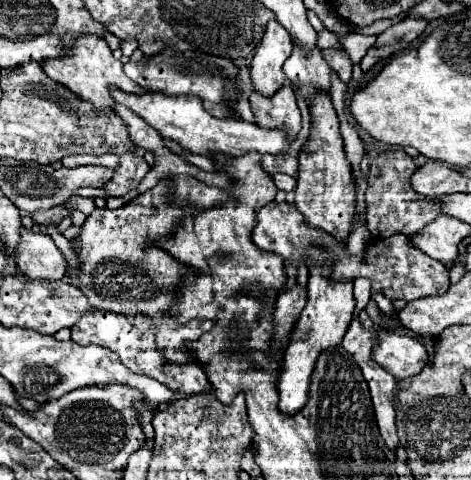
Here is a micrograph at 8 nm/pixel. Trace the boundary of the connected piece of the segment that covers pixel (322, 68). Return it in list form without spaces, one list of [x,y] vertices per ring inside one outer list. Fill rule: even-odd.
[[[295,43],[295,49],[293,49],[293,55],[287,59],[287,69],[285,69],[285,75],[287,75],[287,79],[291,81],[291,85],[295,85],[295,87],[299,87],[299,85],[303,85],[303,83],[313,83],[319,91],[329,91],[329,77],[331,77],[331,69],[329,69],[329,65],[325,63],[325,59],[323,59],[323,55],[321,55],[321,51],[317,49],[317,51],[313,51],[313,55],[301,55],[301,47],[297,47],[297,43]]]

